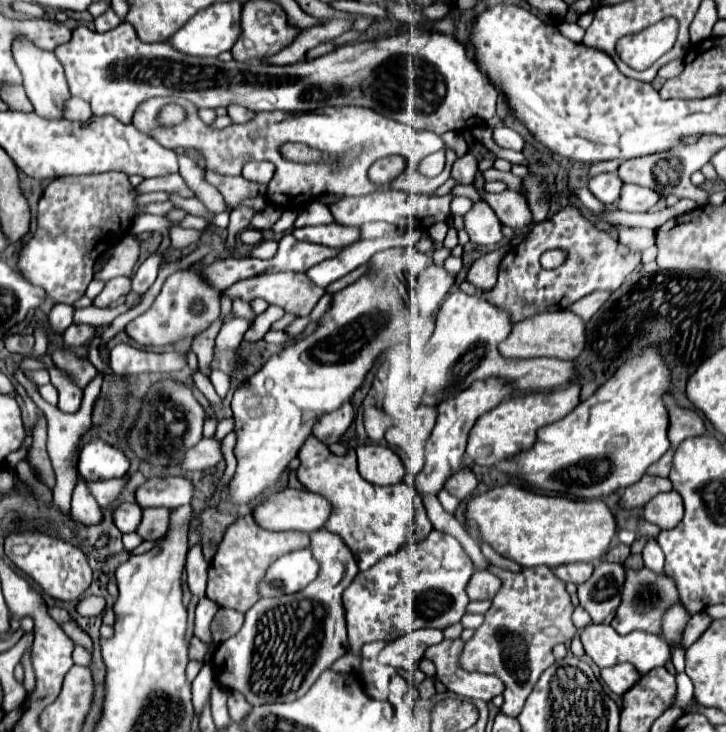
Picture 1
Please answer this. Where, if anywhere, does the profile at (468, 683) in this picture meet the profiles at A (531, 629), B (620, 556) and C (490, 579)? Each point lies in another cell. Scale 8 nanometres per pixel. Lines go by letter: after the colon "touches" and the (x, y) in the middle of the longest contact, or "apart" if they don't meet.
A: touches (480, 671)
B: apart
C: apart

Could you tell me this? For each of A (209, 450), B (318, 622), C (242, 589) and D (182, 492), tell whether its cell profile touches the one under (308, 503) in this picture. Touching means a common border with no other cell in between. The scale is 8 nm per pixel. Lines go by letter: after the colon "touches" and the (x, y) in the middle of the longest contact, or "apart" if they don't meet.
A: apart
B: touches (316, 530)
C: touches (275, 530)
D: apart

